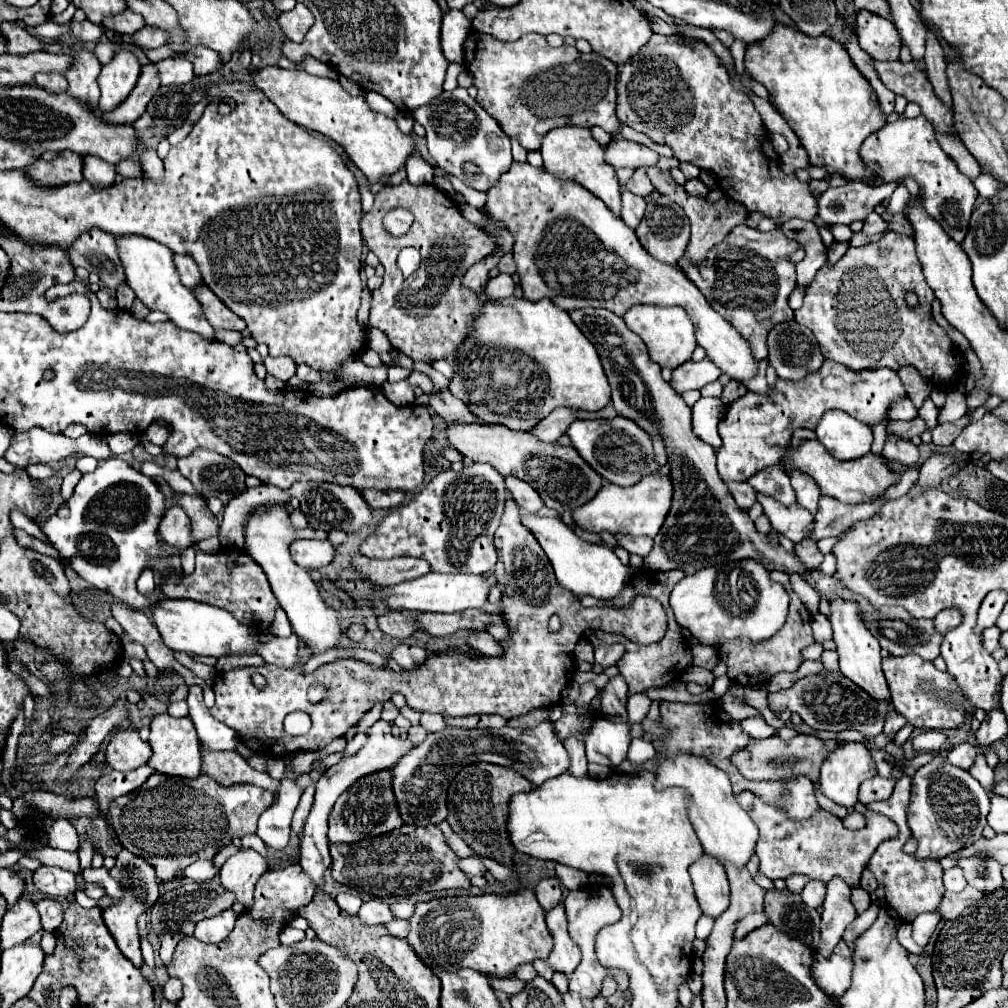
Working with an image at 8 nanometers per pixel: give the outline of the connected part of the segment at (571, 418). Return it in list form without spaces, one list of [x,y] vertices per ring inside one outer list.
[[[560,407],[552,411],[544,421],[540,421],[538,427],[532,431],[532,435],[536,435],[540,441],[558,441],[576,419],[578,415],[574,409]]]

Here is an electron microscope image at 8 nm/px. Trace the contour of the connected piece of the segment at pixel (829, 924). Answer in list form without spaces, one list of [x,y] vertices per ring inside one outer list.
[[[832,879],[828,883],[828,893],[822,907],[822,943],[818,947],[818,953],[828,959],[834,953],[838,941],[842,939],[846,925],[856,919],[856,909],[850,903],[850,887],[842,879]]]

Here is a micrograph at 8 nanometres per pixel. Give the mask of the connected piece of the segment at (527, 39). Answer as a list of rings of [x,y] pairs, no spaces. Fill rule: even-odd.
[[[470,31],[464,41],[466,69],[478,87],[476,101],[498,121],[502,131],[526,151],[538,151],[542,137],[556,127],[602,127],[618,133],[616,119],[616,65],[596,53],[580,53],[576,47],[550,47],[544,35],[528,33],[516,43],[500,43],[492,35]]]

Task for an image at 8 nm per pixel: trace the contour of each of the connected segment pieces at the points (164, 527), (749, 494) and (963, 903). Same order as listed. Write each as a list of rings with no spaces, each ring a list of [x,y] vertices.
[[[178,505],[170,507],[164,513],[164,517],[160,521],[160,527],[158,527],[158,533],[160,533],[162,541],[168,543],[170,547],[176,547],[176,549],[194,547],[190,517]]]
[[[728,483],[732,497],[744,509],[750,509],[756,503],[756,491],[748,483]]]
[[[966,887],[962,893],[946,893],[942,897],[942,903],[938,905],[936,913],[942,919],[956,919],[966,907],[976,903],[976,899],[980,899],[980,897],[984,897],[984,893],[976,891],[974,887]]]

